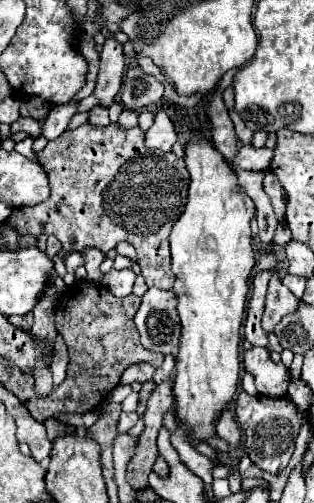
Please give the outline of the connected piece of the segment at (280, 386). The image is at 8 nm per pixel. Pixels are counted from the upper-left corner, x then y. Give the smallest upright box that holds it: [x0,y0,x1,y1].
[243,347,289,397]

